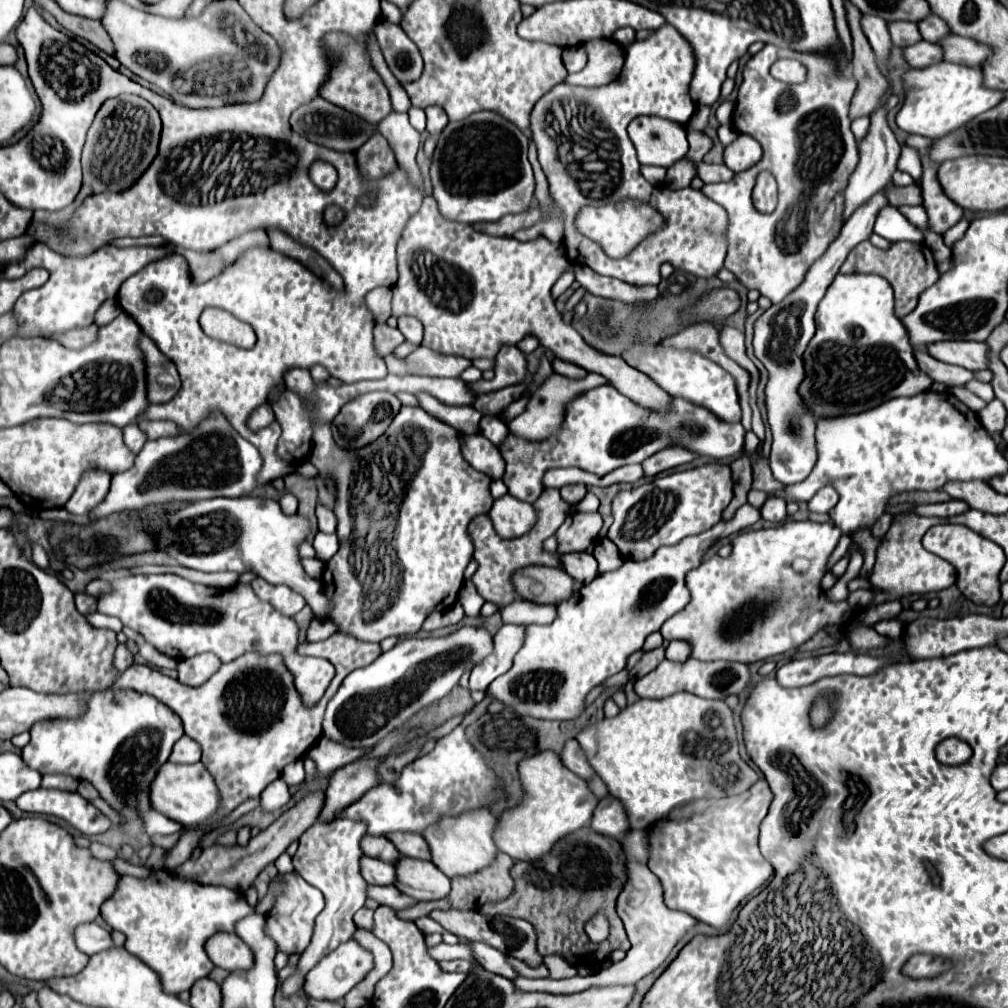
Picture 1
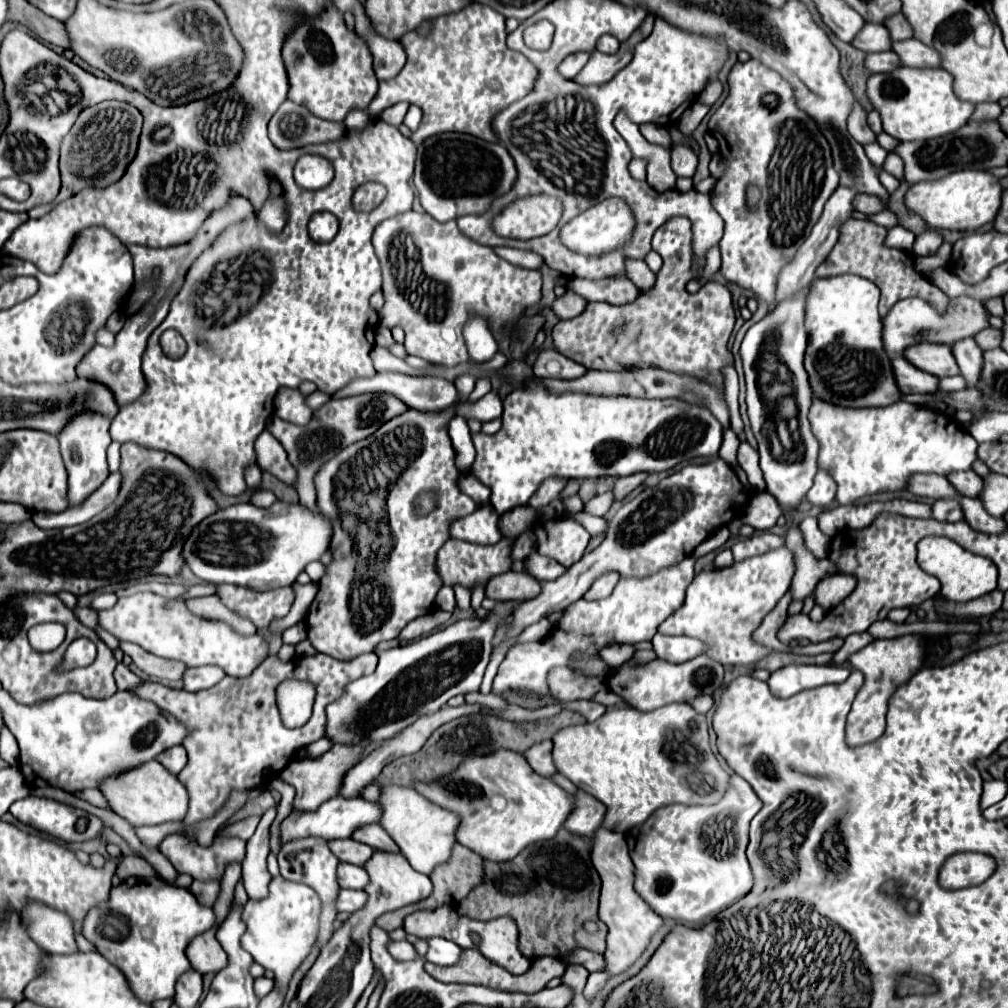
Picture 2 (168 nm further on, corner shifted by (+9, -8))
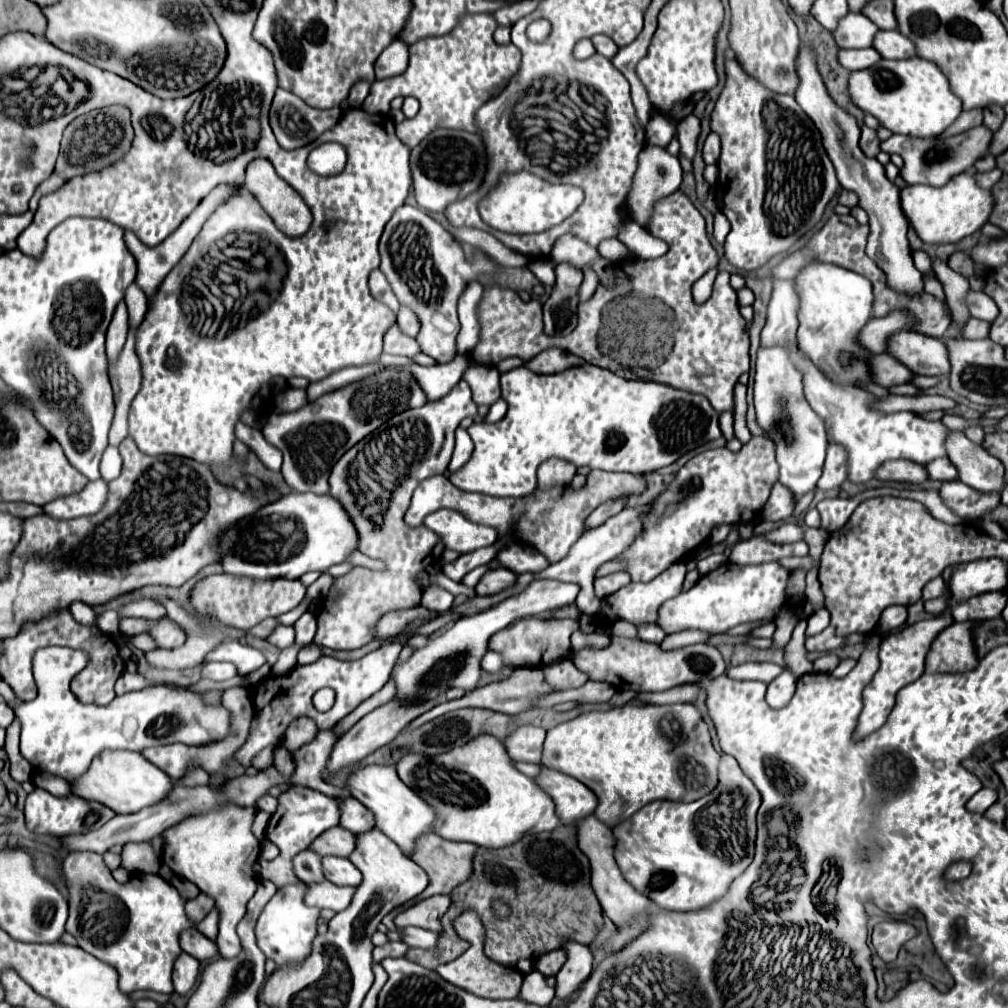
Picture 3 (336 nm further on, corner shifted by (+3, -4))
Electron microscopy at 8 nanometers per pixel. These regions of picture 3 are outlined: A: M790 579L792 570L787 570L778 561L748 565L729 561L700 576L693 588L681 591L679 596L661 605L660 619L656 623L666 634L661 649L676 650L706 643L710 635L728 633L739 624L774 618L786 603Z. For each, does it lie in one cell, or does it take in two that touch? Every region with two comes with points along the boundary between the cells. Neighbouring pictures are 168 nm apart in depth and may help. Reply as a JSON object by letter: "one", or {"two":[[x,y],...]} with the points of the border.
{"A":{"two":[[666,635],[692,628],[706,632],[709,635]]}}

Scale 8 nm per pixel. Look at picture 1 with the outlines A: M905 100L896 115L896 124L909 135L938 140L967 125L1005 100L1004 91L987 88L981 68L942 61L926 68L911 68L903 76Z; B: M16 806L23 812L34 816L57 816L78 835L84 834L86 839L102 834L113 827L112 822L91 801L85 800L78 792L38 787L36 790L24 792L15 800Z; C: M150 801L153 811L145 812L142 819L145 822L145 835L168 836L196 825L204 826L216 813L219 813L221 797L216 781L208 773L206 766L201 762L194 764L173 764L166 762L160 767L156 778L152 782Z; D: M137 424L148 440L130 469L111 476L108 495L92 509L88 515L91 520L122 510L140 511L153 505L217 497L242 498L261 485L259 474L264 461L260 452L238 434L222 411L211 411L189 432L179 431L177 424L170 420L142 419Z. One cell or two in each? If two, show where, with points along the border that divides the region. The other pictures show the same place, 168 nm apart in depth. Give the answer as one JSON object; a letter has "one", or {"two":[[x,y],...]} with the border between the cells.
{"A":"one","B":"one","C":{"two":[[153,809],[177,821],[182,827]]},"D":{"two":[[179,432],[163,436],[148,440]]}}

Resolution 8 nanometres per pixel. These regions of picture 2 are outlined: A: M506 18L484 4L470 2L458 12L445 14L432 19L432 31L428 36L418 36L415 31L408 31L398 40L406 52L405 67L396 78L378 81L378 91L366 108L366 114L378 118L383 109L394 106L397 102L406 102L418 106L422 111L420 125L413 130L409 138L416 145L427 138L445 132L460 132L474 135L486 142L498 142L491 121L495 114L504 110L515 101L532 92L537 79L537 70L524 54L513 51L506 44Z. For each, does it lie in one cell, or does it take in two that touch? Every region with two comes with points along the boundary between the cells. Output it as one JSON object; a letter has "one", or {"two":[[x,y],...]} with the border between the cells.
{"A":"one"}

